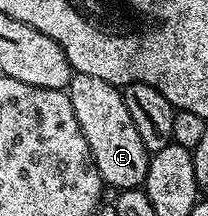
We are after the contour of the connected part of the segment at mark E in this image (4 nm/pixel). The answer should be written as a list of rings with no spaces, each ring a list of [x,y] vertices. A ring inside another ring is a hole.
[[[80,72],[72,75],[65,91],[69,102],[73,102],[77,126],[81,126],[85,142],[89,142],[93,162],[101,174],[104,185],[108,189],[115,188],[114,190],[140,187],[147,177],[149,153],[145,142],[141,142],[141,134],[137,134],[137,126],[133,126],[133,117],[125,107],[122,91],[116,85],[104,82],[93,74]]]

